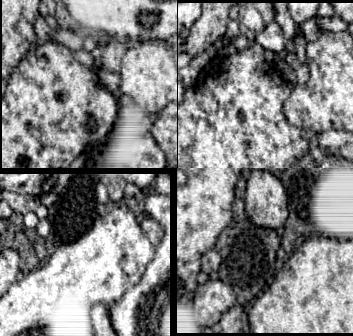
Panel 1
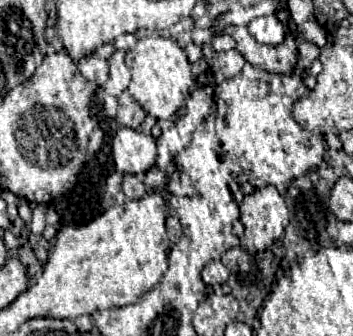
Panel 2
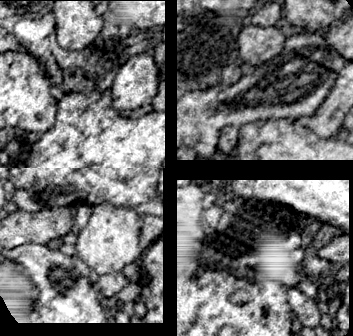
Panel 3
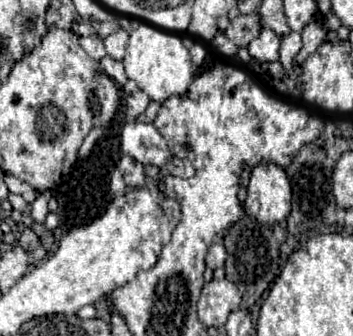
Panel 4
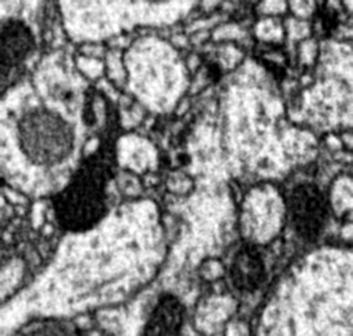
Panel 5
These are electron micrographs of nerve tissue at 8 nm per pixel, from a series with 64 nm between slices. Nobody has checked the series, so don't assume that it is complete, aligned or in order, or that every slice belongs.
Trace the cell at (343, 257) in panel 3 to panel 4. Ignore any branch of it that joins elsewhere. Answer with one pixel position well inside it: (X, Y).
(14, 263)

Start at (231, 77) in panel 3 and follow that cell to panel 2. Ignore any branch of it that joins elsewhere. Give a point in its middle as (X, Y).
(215, 273)

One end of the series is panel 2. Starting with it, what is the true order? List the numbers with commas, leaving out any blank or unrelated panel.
2, 5, 4, 1, 3

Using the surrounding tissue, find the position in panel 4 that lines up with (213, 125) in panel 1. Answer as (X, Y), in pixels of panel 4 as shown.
(217, 113)

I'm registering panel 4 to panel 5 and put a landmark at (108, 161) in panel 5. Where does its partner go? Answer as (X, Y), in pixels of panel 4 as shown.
(113, 149)

